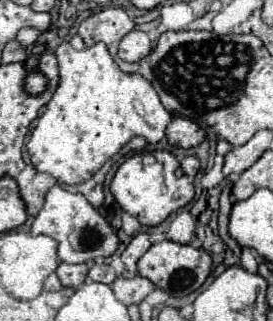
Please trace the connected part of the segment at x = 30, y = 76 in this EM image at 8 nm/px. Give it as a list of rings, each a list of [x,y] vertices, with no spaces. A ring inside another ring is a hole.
[[[27,59],[27,63],[25,63],[25,69],[27,69],[25,93],[31,97],[39,97],[49,85],[49,79],[41,71],[37,71],[37,67],[39,67],[39,59]]]

